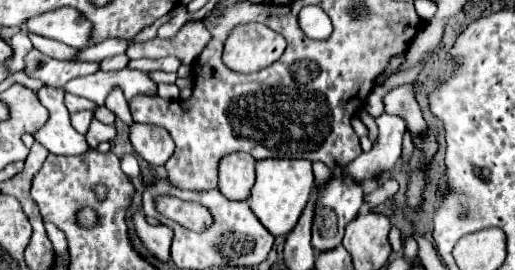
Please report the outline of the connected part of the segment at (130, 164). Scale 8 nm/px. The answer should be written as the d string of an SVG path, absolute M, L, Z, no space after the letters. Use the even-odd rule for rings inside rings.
M124 154L124 156L120 158L120 168L122 168L122 172L124 172L128 178L136 178L136 176L140 174L138 162L136 162L136 158L134 158L132 154Z

